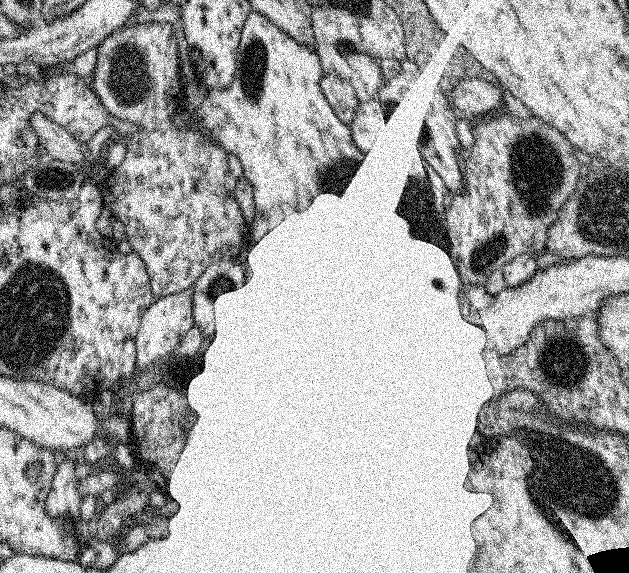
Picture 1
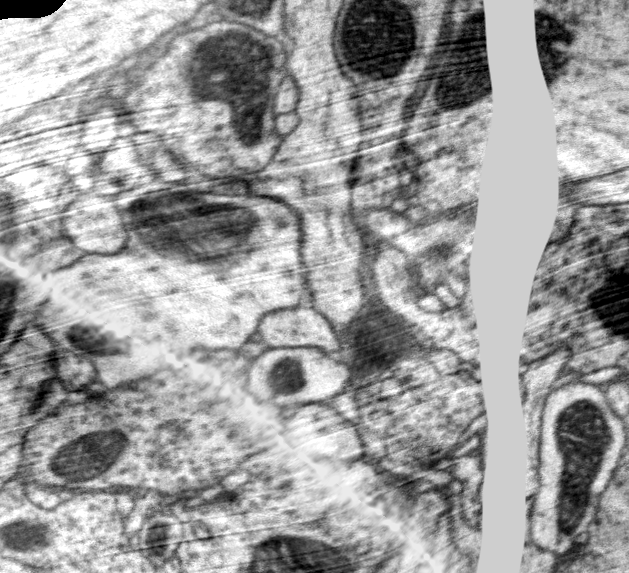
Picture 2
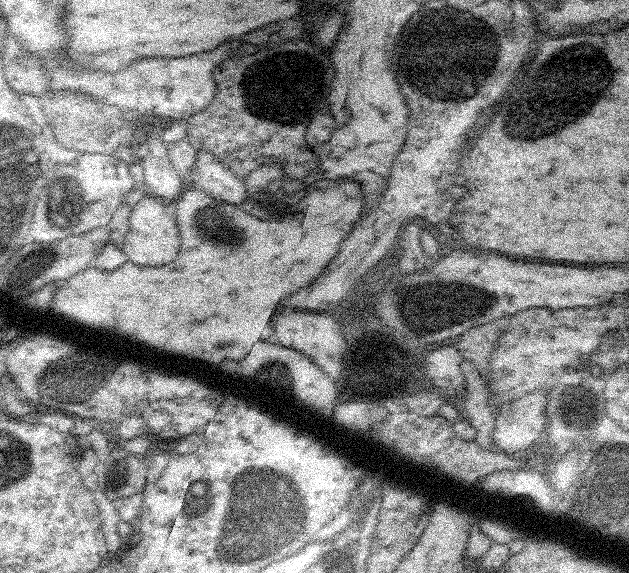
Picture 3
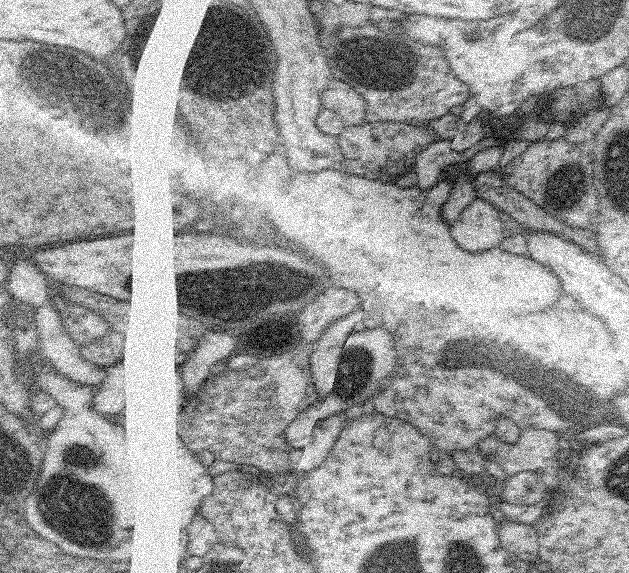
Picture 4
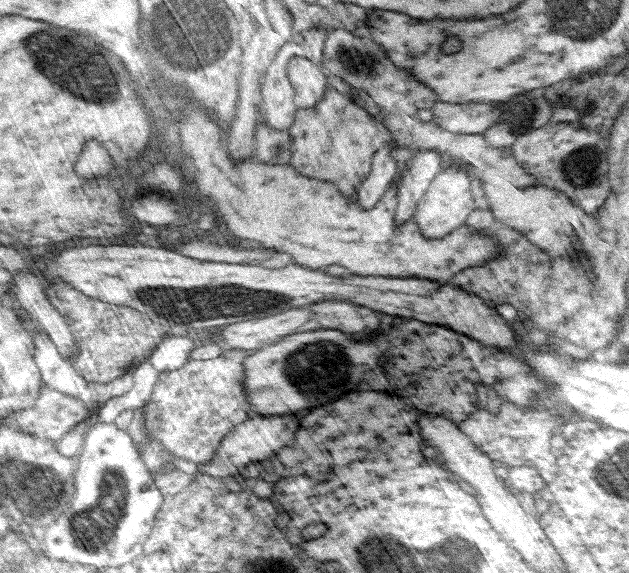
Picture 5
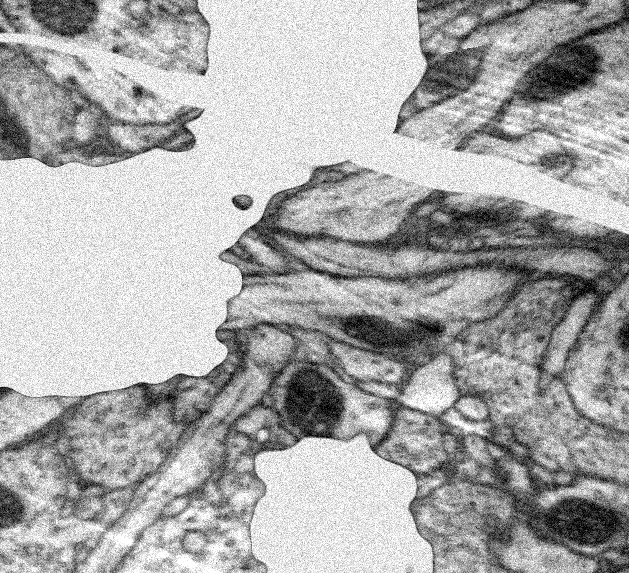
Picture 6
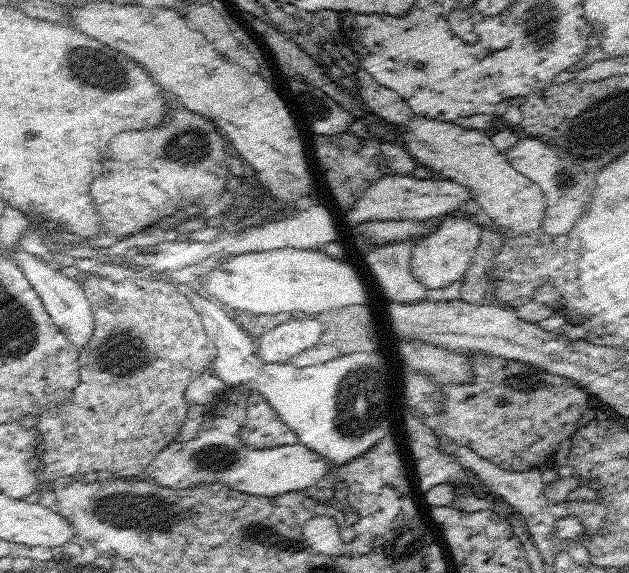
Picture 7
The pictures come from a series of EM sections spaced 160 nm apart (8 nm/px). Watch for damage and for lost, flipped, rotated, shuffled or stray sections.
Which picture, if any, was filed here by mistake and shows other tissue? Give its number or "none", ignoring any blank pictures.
none

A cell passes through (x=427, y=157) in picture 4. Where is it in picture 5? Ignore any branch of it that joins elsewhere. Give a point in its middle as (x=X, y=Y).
(x=383, y=171)

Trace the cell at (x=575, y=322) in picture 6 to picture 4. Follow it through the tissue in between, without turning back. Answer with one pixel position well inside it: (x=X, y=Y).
(x=95, y=486)

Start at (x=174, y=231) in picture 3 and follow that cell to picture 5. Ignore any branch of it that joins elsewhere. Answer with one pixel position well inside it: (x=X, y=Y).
(x=445, y=206)

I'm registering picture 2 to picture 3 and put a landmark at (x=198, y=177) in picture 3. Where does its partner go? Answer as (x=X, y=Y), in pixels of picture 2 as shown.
(x=134, y=171)

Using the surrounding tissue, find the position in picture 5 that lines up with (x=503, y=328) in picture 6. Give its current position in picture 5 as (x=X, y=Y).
(x=107, y=310)

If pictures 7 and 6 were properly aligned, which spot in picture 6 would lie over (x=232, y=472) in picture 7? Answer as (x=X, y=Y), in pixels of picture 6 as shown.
(x=435, y=483)

